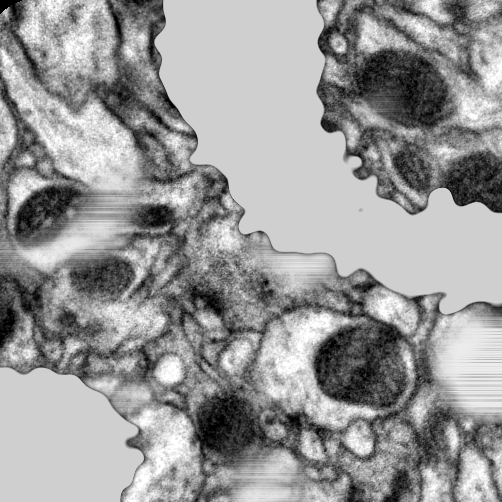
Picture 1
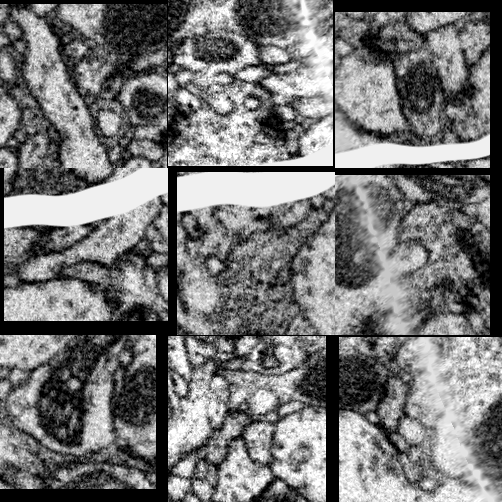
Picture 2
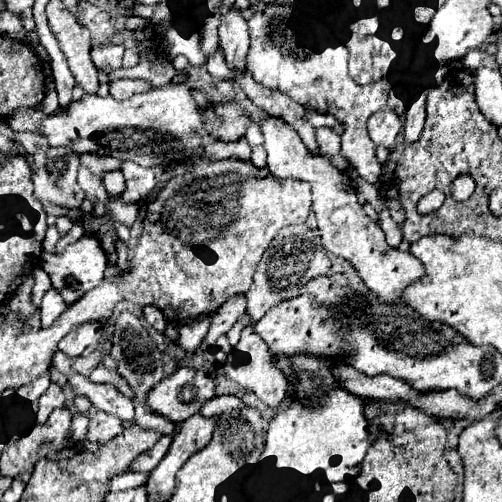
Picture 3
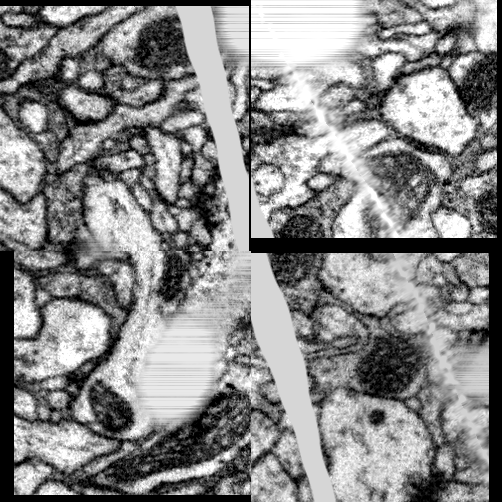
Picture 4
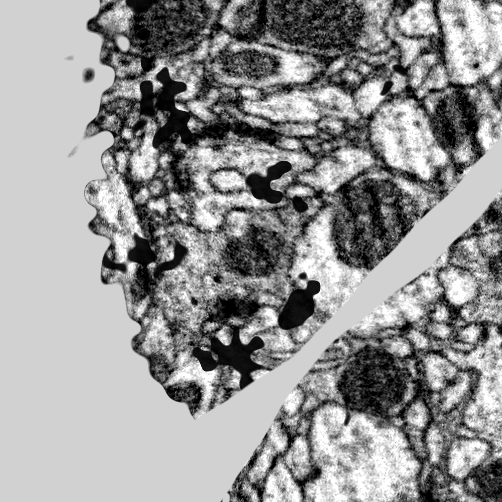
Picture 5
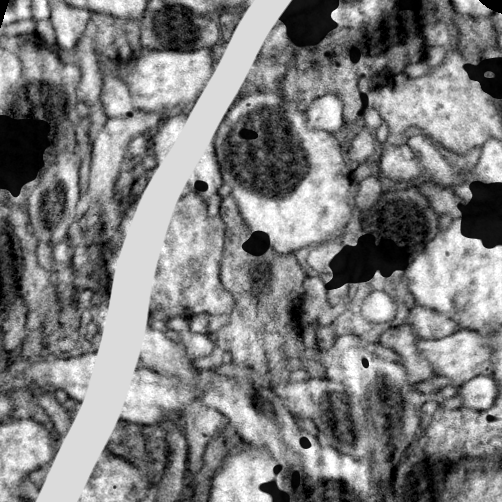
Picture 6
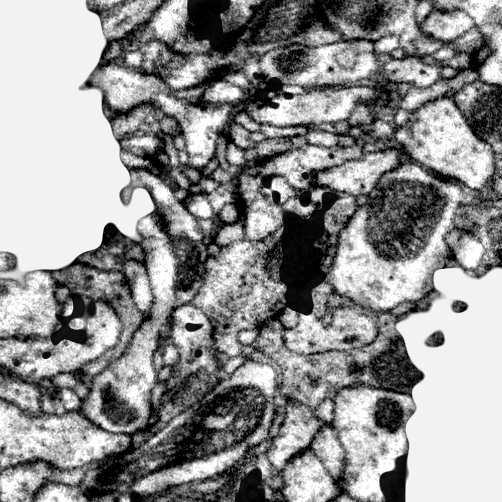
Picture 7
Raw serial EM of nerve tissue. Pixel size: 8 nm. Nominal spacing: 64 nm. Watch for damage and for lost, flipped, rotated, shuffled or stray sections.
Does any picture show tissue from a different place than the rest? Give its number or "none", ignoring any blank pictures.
3

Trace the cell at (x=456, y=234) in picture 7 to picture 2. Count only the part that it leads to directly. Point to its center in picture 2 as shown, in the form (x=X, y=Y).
(x=407, y=258)

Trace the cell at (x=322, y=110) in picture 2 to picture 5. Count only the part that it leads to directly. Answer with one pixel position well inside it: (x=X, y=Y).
(x=335, y=127)

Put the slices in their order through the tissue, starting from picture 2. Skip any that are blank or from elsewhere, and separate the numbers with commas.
2, 1, 6, 5, 4, 7

